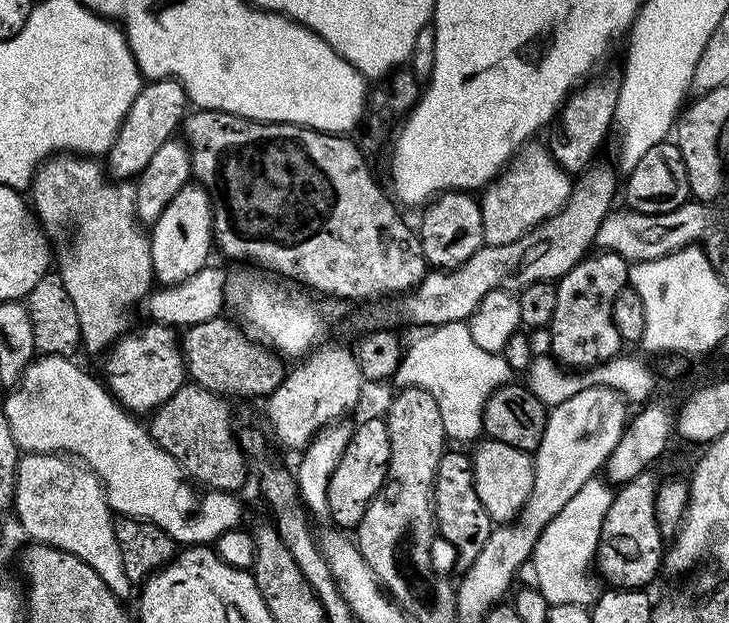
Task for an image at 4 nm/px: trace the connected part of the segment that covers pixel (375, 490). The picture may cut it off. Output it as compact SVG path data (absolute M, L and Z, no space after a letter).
M372 416L353 427L352 437L338 461L334 474L330 476L328 491L328 516L335 527L340 530L355 530L362 522L362 514L370 506L370 502L380 492L385 478L388 476L390 462L390 430L387 419Z

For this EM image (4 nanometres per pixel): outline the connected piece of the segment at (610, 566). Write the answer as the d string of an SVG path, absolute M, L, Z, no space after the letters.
M651 471L643 472L623 485L615 493L609 513L605 516L594 564L600 567L599 575L612 588L643 589L657 579L656 571L661 571L662 537L654 514L658 480L652 475Z

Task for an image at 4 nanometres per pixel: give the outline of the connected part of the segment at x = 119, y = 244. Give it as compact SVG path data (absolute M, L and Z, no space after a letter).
M57 154L45 160L32 178L30 200L47 235L60 236L64 224L72 224L72 237L60 248L58 275L70 294L70 302L74 302L74 310L78 310L80 343L85 349L111 349L129 331L124 311L134 307L140 299L141 303L154 288L156 271L152 261L152 241L136 214L136 187L132 182L114 182L99 159L79 154Z

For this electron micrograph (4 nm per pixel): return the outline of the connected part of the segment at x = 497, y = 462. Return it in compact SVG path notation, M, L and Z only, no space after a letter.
M487 438L481 439L476 446L476 452L473 451L471 457L478 498L482 498L482 506L486 506L486 514L490 514L493 522L497 525L511 524L520 515L530 498L530 492L534 490L533 453Z

